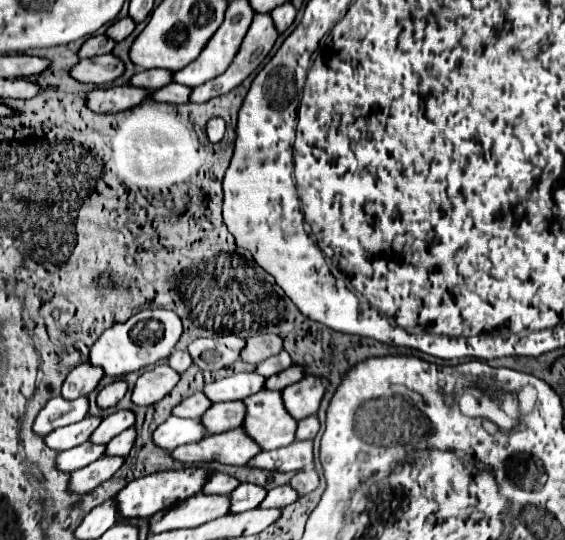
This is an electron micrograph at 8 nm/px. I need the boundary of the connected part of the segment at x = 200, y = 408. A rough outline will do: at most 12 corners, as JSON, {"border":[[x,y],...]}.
{"border":[[198,392],[180,402],[172,414],[202,418],[212,400]]}

